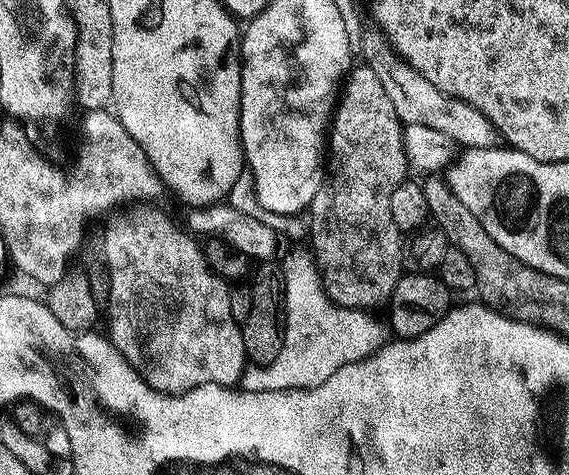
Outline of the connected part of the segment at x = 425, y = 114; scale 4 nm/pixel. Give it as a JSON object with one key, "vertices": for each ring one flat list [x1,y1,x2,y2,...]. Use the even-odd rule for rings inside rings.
{"vertices":[[375,36,365,43,362,61,382,83,386,96,390,98,390,103,394,103,394,111,398,111,404,125,434,127,434,131,442,131,442,135,464,149,494,149,501,144,500,132,494,127,494,123,490,123,490,119,486,119,486,115,482,115,482,111,434,87,434,83,430,83,426,75,405,63,383,36]]}

